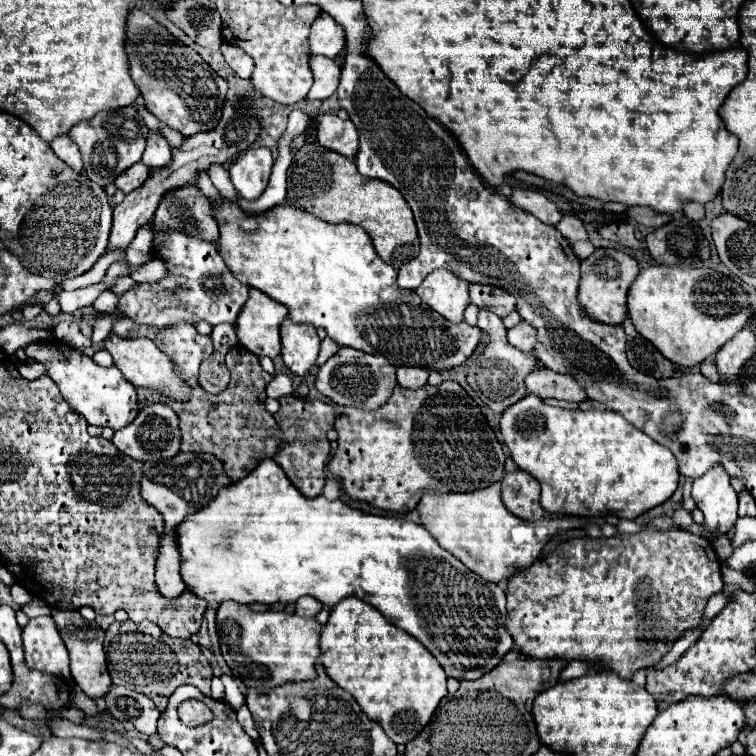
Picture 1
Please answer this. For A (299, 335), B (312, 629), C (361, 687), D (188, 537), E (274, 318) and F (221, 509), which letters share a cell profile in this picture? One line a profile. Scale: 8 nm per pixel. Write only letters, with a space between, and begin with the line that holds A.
A
B
C
D F
E

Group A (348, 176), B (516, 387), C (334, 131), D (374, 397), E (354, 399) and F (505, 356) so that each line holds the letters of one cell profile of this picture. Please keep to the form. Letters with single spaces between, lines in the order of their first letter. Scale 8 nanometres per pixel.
A
B F
C
D E

